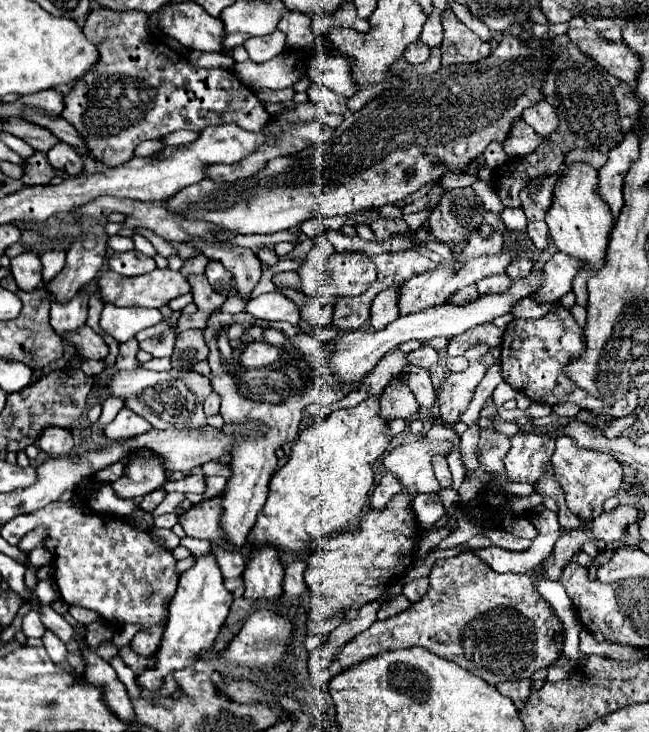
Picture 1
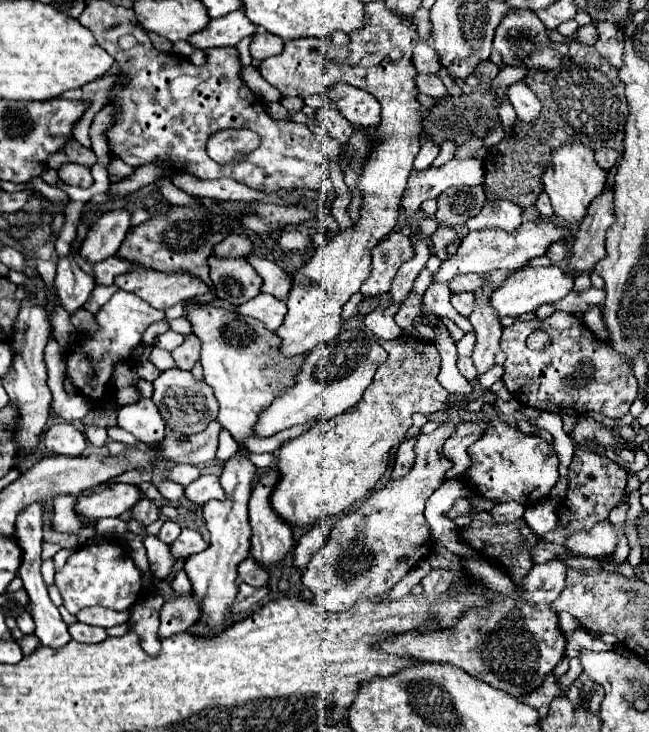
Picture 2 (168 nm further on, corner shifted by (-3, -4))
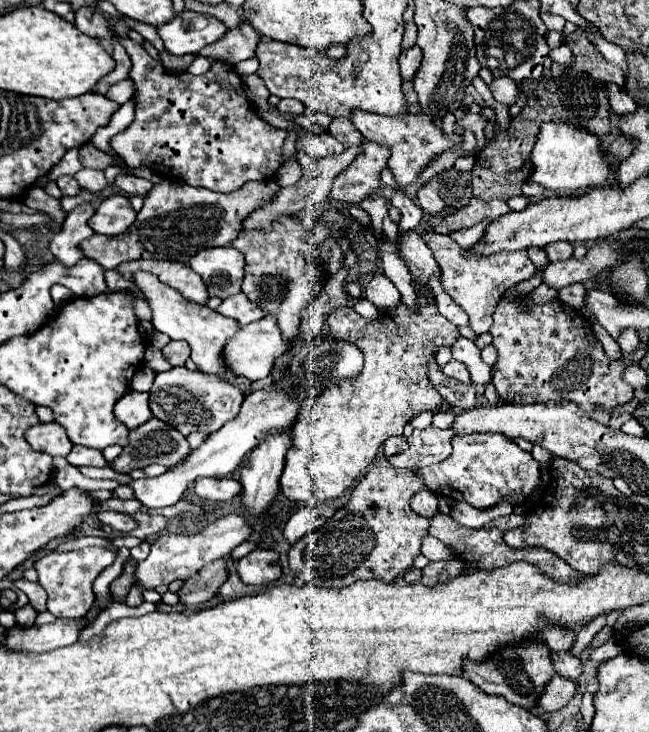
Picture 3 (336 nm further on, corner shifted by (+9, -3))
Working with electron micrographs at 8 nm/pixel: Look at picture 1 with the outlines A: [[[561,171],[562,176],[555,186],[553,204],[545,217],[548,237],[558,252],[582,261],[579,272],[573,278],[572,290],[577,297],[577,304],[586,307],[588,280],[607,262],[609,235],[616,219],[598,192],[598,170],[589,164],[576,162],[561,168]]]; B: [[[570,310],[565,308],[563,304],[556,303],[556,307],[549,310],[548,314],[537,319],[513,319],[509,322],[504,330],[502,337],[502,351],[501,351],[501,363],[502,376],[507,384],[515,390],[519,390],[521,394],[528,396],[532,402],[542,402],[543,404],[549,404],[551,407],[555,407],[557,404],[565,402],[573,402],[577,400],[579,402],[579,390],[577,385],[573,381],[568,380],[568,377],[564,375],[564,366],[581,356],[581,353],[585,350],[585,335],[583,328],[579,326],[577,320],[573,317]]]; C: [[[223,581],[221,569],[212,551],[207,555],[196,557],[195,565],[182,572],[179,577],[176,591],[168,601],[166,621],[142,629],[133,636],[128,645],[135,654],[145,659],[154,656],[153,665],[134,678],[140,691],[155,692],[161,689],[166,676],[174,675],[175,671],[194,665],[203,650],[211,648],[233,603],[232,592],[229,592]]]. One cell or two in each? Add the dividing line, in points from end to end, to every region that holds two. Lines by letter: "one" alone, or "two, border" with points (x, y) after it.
A: one
B: one
C: two, border (166, 621), (161, 632), (158, 647), (153, 653), (154, 655)

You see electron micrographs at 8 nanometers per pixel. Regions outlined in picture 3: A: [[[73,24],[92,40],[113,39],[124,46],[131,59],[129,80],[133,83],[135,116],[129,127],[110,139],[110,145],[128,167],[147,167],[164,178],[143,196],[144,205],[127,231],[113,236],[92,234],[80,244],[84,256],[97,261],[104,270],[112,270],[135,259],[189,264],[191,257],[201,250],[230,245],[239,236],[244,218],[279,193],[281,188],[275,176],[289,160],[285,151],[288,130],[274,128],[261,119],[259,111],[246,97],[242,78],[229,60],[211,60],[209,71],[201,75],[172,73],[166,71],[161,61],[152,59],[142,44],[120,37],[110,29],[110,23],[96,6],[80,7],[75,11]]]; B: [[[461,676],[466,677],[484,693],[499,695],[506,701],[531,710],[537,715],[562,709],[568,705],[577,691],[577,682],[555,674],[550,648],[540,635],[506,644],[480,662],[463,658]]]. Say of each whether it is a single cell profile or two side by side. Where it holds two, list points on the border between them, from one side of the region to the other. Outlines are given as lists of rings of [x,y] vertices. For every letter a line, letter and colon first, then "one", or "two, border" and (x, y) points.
A: two, border (164, 178), (175, 178), (191, 186), (220, 192), (236, 190), (248, 181), (274, 179)
B: two, border (554, 673), (545, 683), (538, 698), (537, 706), (542, 711)

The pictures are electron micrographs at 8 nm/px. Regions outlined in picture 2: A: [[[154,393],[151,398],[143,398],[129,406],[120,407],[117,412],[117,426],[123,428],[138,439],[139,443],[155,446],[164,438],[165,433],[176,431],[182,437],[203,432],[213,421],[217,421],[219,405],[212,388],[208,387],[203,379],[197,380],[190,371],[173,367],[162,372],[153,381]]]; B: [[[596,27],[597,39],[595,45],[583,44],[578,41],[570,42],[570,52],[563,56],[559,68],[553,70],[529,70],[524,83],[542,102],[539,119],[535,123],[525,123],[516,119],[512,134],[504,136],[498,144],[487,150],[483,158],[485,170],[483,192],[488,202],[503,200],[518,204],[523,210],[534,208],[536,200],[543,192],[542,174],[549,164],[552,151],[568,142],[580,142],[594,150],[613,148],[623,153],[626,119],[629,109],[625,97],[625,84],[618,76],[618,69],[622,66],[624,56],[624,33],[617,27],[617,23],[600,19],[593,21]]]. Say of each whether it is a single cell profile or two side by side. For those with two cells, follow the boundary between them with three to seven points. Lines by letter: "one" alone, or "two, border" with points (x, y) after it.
A: two, border (151, 398), (163, 419), (166, 431)
B: two, border (595, 45), (595, 49), (602, 53), (617, 69)

